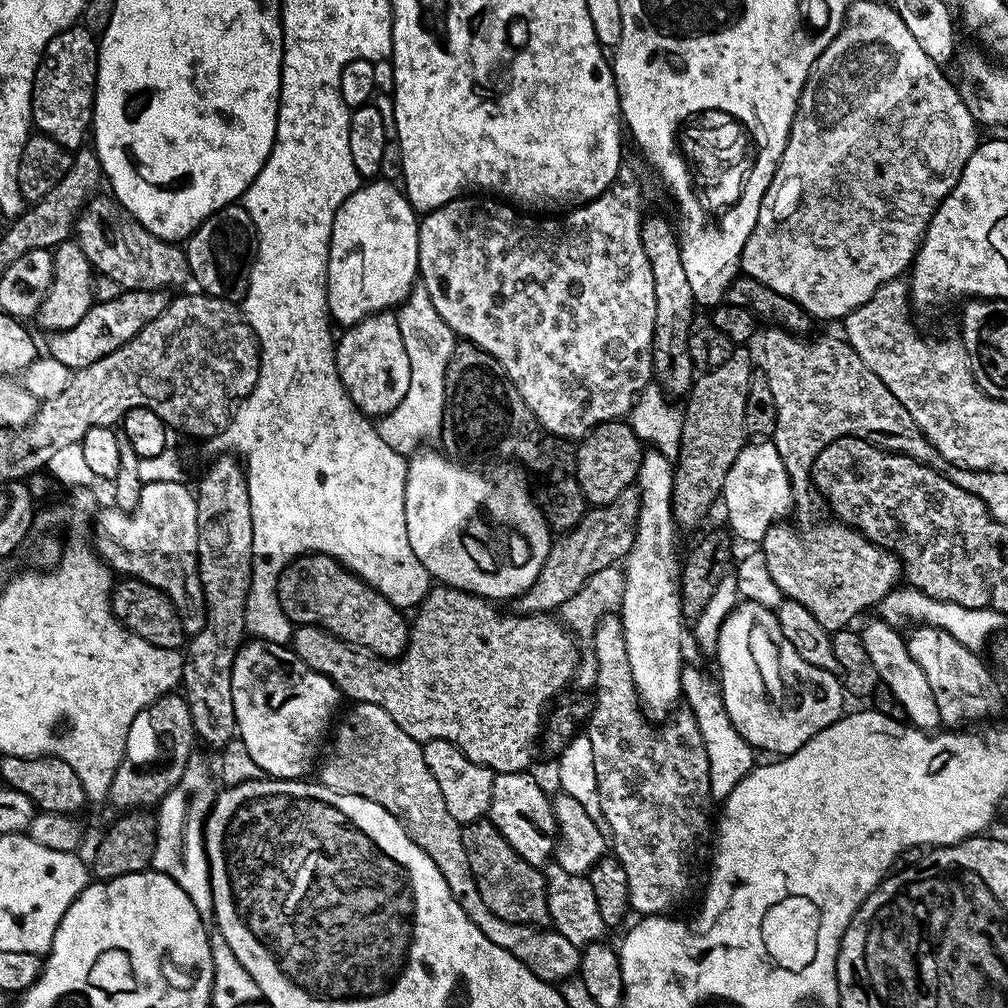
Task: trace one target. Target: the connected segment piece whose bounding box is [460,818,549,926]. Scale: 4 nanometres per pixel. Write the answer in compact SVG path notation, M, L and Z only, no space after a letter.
M487 818L463 825L460 833L462 846L466 846L466 858L470 862L474 882L478 886L478 894L482 894L482 902L486 902L486 906L490 906L490 910L494 910L498 918L506 918L506 922L547 925L548 883L544 881L543 871L519 856L514 846L510 846L510 842L502 838L502 834Z

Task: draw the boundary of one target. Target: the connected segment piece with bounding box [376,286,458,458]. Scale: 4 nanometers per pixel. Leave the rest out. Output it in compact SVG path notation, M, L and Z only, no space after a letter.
M413 286L407 298L395 309L395 313L398 330L402 330L402 338L406 346L406 358L410 358L410 390L406 390L406 398L402 398L402 402L398 402L398 406L394 406L392 412L379 417L376 429L382 442L386 442L390 450L408 458L412 453L421 451L425 447L424 440L430 439L431 436L433 439L439 433L440 423L444 417L446 366L450 362L450 354L454 346L458 343L458 337L450 330L450 326L446 326L446 322L442 322L442 314L438 314L434 302L430 302L430 294L426 294L422 286Z

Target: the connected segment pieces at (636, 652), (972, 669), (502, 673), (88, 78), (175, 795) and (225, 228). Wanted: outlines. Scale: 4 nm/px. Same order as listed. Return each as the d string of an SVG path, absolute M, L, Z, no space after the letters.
M645 451L636 476L640 509L634 542L622 564L624 593L618 615L626 638L626 650L630 654L630 674L634 674L640 706L649 721L663 722L669 719L682 696L680 669L685 663L686 621L680 609L678 560L676 564L678 525L672 509L676 473L673 461L665 453L652 451Z
M921 624L919 626L913 627L912 633L907 633L906 643L908 649L910 650L910 658L914 658L914 662L918 662L918 666L922 666L922 674L926 674L926 683L930 686L930 690L934 693L934 702L938 705L938 714L940 715L941 725L948 730L960 730L965 726L972 726L975 720L988 720L996 711L1000 708L1000 688L996 685L996 676L991 672L990 669L984 665L984 656L979 652L971 652L966 646L962 646L962 642L958 642L958 638L954 638L954 634L946 634L946 630L938 630L934 626L929 624Z
M447 586L433 587L429 591L428 597L415 609L414 615L416 617L414 615L411 617L408 649L400 655L398 660L383 660L380 656L373 656L372 653L365 652L363 648L357 648L356 645L348 644L345 640L339 640L324 628L306 626L305 624L293 627L290 647L294 654L298 654L298 658L302 658L302 662L306 662L306 666L310 666L310 670L318 670L318 674L330 678L330 682L334 682L334 686L339 690L341 697L348 699L349 696L349 701L357 704L382 706L382 710L386 710L386 714L390 714L390 718L394 718L394 722L398 722L398 726L402 726L402 730L406 730L406 734L410 734L410 738L421 742L425 740L450 742L454 746L458 746L458 750L462 750L462 754L466 754L466 758L492 769L493 773L522 772L533 767L531 764L536 752L538 756L540 729L544 722L546 709L557 696L567 689L564 688L567 684L573 683L576 667L580 665L580 648L576 637L560 623L555 615L522 616L513 614L508 610L499 612L496 608L499 607L495 603L489 602L483 596L475 596L473 592L464 592L461 588L449 588Z
M83 26L64 28L50 38L40 55L32 83L32 123L39 135L54 138L54 142L69 150L85 143L92 127L99 57L97 37Z
M193 754L186 762L186 770L182 770L182 778L165 794L154 812L156 845L151 867L174 878L174 882L178 882L182 890L186 890L190 902L194 902L198 914L205 918L212 916L212 891L208 873L208 852L204 848L204 834L206 821L218 795L218 787L216 788L215 783L217 784L217 781L214 779L213 769L212 772L208 769L207 762L200 757L200 754Z
M243 203L228 204L222 210L211 212L186 241L186 255L191 279L206 296L233 302L243 301L248 293L252 267L258 254L258 234L254 218Z

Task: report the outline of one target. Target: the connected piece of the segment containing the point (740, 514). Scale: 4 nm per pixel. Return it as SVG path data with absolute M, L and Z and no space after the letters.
M760 438L755 442L745 443L738 458L734 458L734 466L730 466L730 474L726 474L722 504L723 500L724 508L728 511L727 527L737 541L763 540L766 530L770 530L772 524L783 521L787 517L784 515L787 512L789 515L793 511L790 478L786 474L786 466L782 466L782 458L778 458L778 450L771 439Z

